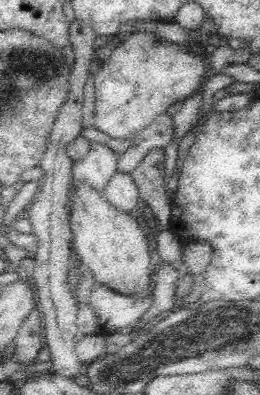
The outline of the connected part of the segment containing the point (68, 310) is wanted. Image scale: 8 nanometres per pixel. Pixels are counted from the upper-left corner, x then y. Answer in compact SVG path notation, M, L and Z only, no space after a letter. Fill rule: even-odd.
M81 20L70 22L68 33L69 45L74 52L73 65L70 67L67 77L67 99L59 107L51 134L49 147L40 162L40 168L44 176L41 179L39 193L30 204L26 216L32 223L32 233L37 239L37 255L35 261L35 273L33 275L33 287L42 312L42 323L44 331L43 346L50 352L52 371L63 377L75 377L79 375L82 361L75 351L75 336L78 333L78 306L71 290L67 285L68 264L70 261L71 228L67 218L67 205L70 201L70 180L72 177L72 166L74 162L67 156L66 148L75 137L83 131L83 93L85 84L90 74L91 61L96 57L93 42L98 35L89 23Z

